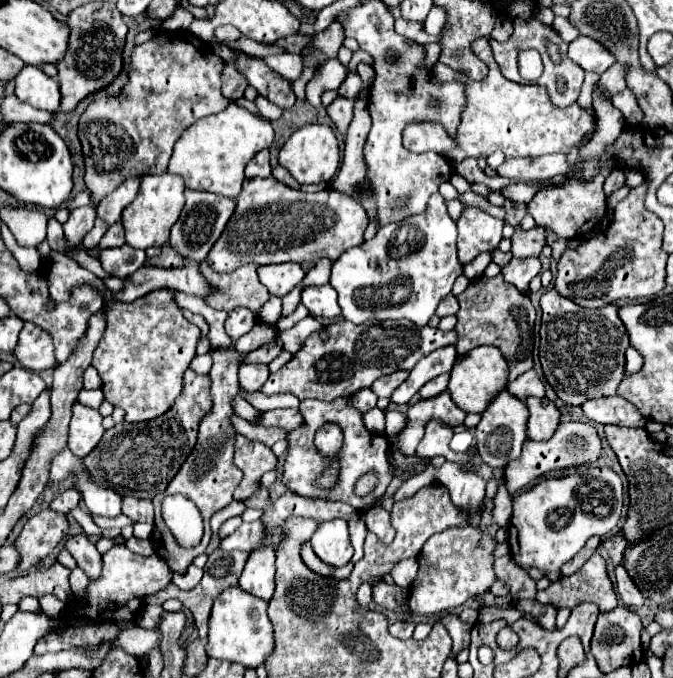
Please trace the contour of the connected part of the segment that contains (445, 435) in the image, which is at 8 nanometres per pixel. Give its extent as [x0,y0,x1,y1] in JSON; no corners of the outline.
[416,421,470,463]

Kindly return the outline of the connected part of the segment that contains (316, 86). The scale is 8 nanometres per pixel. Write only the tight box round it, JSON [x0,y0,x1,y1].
[306,59,346,107]

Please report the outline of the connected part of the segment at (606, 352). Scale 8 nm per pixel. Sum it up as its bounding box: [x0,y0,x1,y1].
[540,289,630,407]

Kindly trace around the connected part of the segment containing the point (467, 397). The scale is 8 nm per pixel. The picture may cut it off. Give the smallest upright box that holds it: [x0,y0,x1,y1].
[448,347,508,413]

